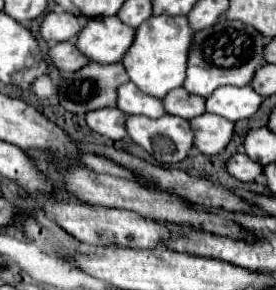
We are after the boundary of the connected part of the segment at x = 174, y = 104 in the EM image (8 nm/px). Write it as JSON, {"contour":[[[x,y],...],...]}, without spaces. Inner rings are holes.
{"contour":[[[183,87],[169,91],[169,95],[165,95],[163,103],[165,103],[165,109],[169,115],[177,115],[183,119],[193,119],[193,117],[205,113],[205,97],[197,97],[189,91],[185,91]]]}

